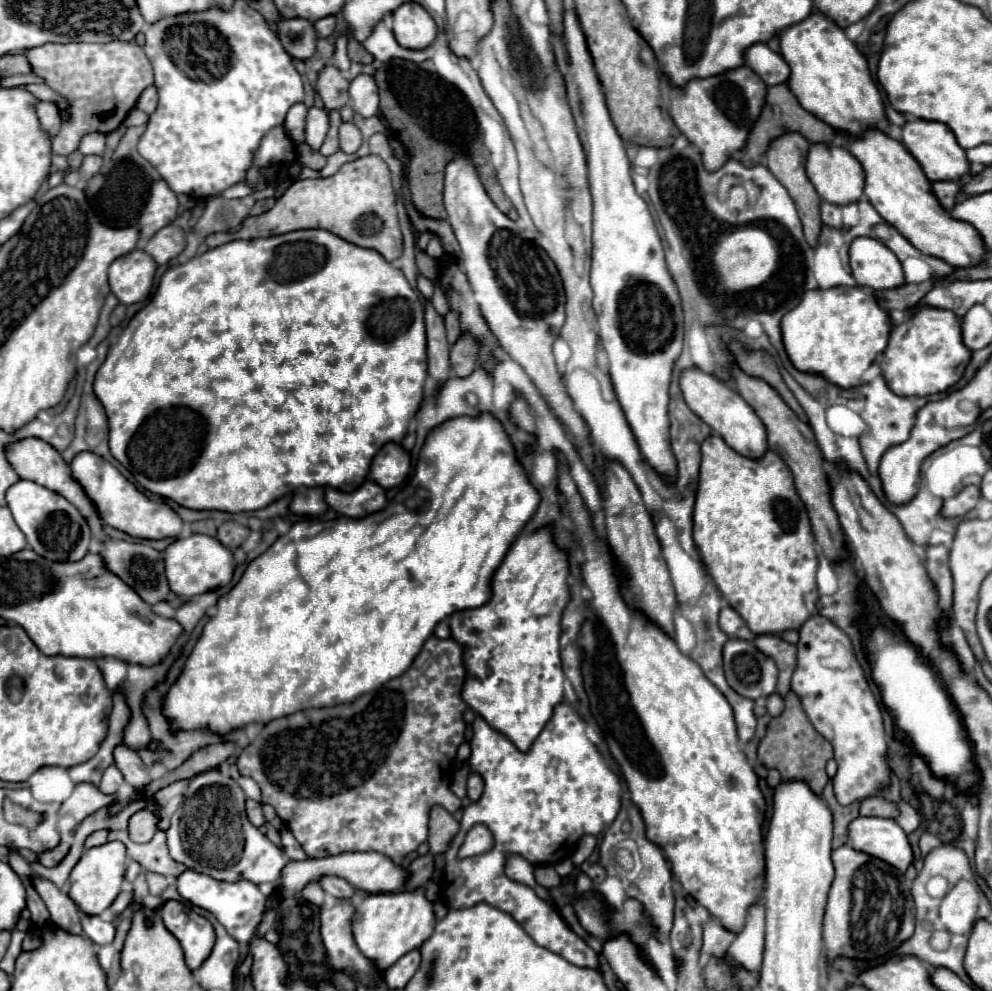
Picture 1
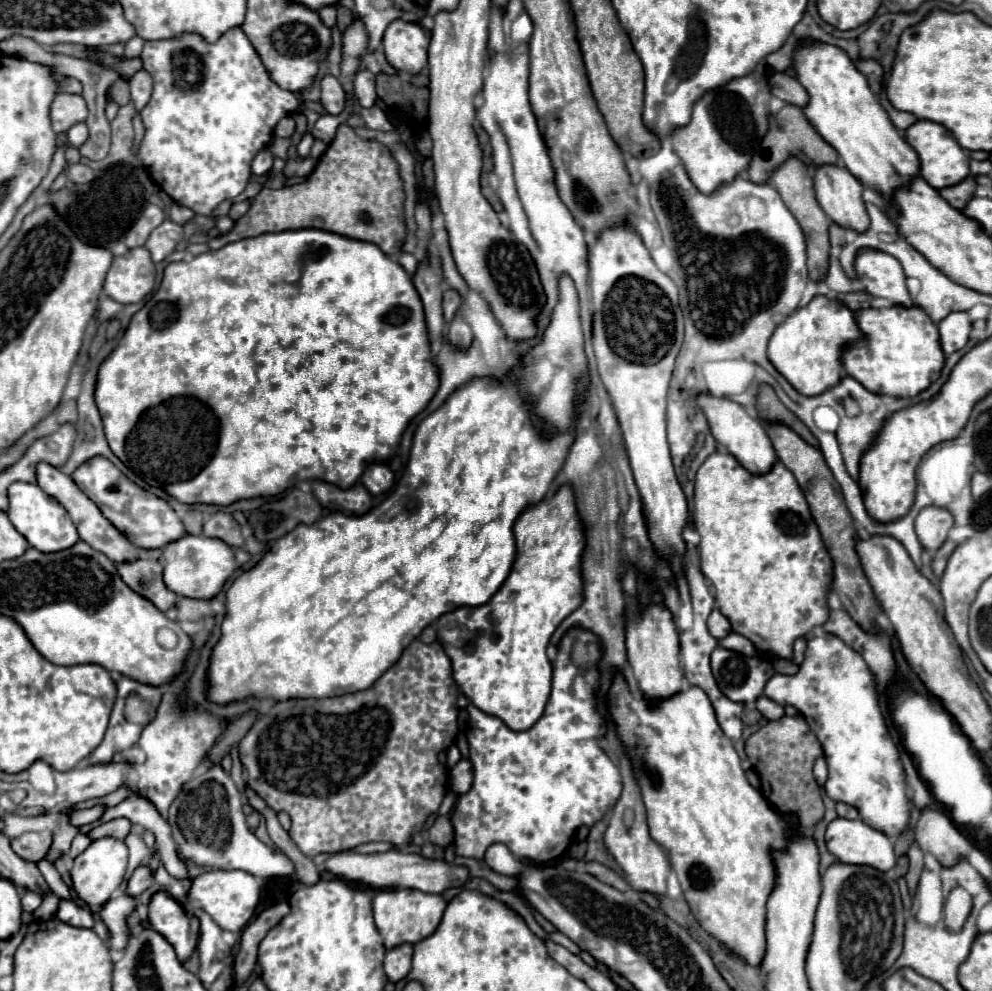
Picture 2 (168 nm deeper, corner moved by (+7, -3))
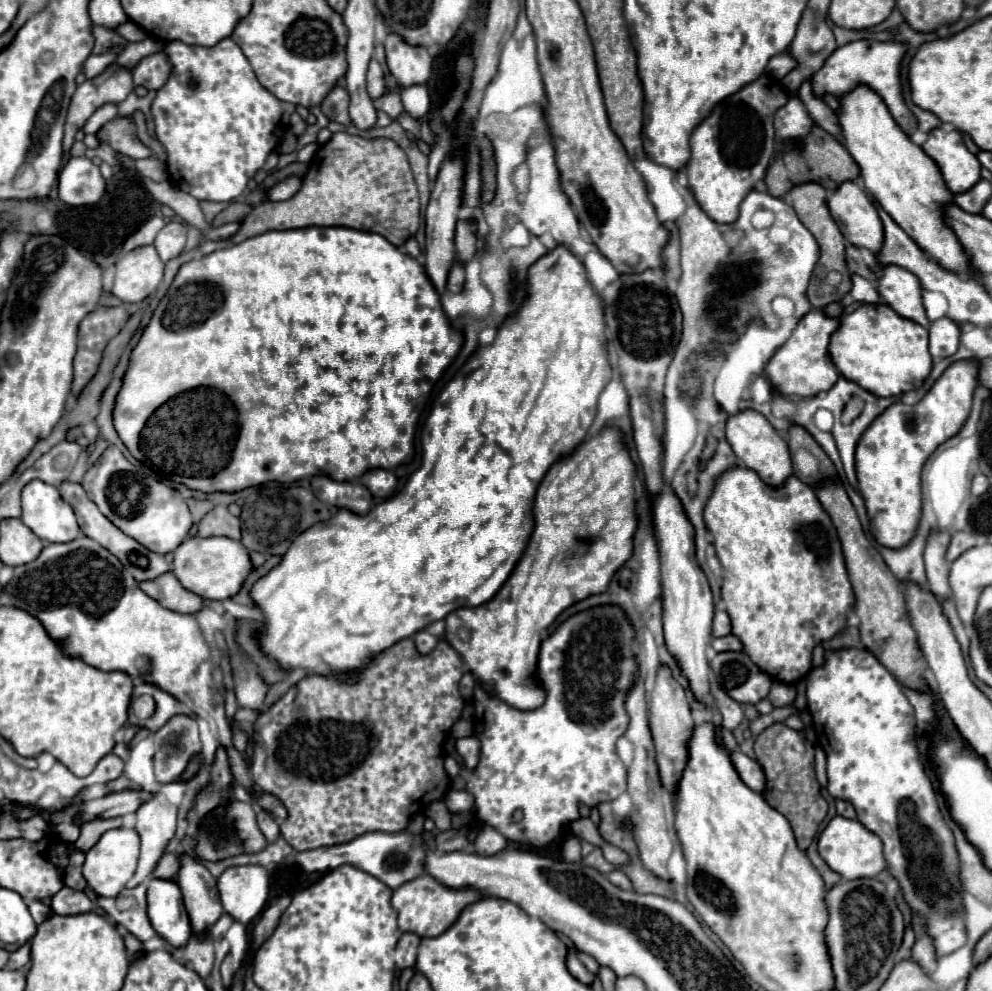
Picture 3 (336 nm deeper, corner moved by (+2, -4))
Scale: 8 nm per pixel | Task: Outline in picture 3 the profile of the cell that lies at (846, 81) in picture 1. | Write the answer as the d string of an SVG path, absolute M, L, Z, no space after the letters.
M856 85L840 97L836 115L842 127L842 145L860 167L864 185L882 209L944 269L954 273L970 271L966 253L942 219L942 205L952 201L952 193L946 189L938 165L898 127L880 95L868 85Z

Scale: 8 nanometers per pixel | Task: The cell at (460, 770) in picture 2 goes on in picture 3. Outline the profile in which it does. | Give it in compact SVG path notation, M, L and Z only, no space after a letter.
M464 737L456 741L456 751L460 753L460 757L464 759L464 767L468 771L472 771L478 765L478 757L480 757L480 741L476 737Z

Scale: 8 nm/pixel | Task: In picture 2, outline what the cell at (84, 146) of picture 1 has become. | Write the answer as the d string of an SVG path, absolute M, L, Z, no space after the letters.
M81 122L81 124L75 124L75 126L67 132L67 140L69 140L69 144L75 146L75 148L79 148L87 138L89 138L89 130L87 130L87 126L85 126L83 122Z

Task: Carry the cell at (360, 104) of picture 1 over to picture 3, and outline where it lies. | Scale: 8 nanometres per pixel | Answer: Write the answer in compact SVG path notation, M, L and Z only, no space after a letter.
M376 59L370 61L370 67L368 67L368 95L372 99L378 99L386 93L386 85L384 85L384 71L382 67L378 65Z

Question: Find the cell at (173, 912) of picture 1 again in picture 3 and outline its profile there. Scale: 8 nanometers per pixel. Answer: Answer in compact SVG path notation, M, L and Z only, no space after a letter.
M152 879L148 885L148 917L160 937L172 947L186 947L192 937L190 917L184 909L180 887L170 879Z

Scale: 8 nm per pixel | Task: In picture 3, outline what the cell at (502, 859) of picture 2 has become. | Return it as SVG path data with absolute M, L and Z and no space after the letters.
M482 827L478 831L478 839L474 843L474 849L478 855L496 855L496 853L504 851L506 845L508 845L506 839L498 831L494 831L492 827Z

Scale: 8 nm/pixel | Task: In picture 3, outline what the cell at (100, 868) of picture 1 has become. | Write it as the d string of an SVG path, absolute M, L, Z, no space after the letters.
M110 829L106 831L100 841L86 853L86 861L82 867L82 875L86 883L94 889L100 897L116 897L126 883L132 879L138 863L138 851L140 851L140 839L134 829Z

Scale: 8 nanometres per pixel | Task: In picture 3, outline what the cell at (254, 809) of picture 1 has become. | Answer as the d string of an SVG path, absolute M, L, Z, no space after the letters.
M260 809L258 815L256 815L256 821L258 821L258 827L260 827L260 831L264 833L264 837L266 837L268 843L272 843L272 841L278 839L278 835L280 835L278 823L274 821L274 817L272 817L268 811Z

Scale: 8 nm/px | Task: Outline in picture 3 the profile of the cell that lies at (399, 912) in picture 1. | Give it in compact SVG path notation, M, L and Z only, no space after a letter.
M420 875L404 885L400 885L398 889L394 889L392 893L392 907L396 909L396 921L398 921L398 929L402 933L416 933L420 937L436 937L440 933L444 933L460 915L460 911L474 903L476 899L484 897L484 893L478 891L456 891L456 889L448 889L444 885L440 885L436 879L432 879L430 875Z

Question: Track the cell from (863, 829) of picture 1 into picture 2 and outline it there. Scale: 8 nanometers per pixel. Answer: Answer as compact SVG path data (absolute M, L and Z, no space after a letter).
M835 818L825 832L825 842L827 850L839 860L847 864L857 864L857 866L871 866L875 870L891 870L895 866L895 852L891 840L881 834L879 830L869 828L863 820L847 820L847 818Z

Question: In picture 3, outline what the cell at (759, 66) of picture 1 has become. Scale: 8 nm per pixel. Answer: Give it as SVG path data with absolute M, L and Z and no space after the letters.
M802 83L802 87L798 89L796 97L804 103L808 115L814 119L816 125L824 127L830 135L834 137L840 137L840 125L838 125L838 119L836 119L836 113L822 101L814 95L812 91L812 85L810 83Z

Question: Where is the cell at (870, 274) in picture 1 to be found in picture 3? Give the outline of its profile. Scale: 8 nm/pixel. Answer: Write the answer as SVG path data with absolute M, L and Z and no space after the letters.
M886 265L882 277L878 279L878 293L886 303L902 317L912 319L920 325L928 325L924 305L922 305L922 287L916 275L898 265Z

